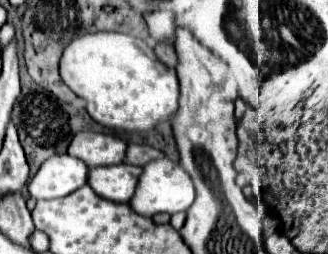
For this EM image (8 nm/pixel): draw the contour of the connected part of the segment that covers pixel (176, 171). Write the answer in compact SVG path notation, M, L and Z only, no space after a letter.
M158 159L154 163L148 163L144 167L144 175L140 177L140 187L136 187L136 195L130 199L130 205L136 213L144 215L156 215L156 213L178 213L186 211L196 199L196 189L192 185L192 179L184 171L180 163L174 163L170 159Z

